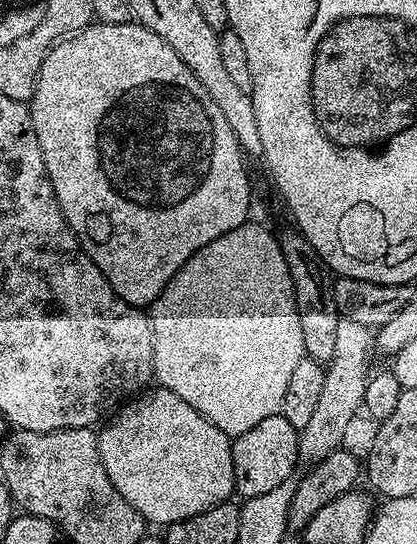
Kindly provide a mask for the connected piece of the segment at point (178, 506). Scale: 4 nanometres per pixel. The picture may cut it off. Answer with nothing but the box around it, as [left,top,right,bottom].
[97,386,234,526]

